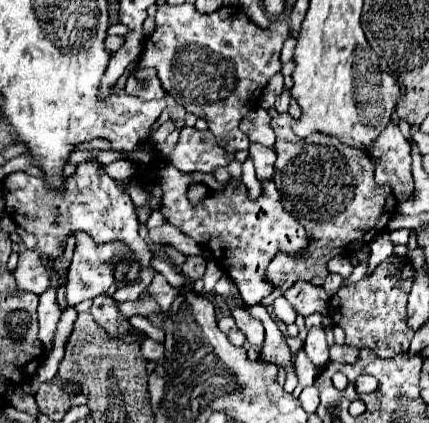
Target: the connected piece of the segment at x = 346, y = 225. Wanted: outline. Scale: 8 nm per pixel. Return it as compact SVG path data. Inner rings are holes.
M291 126L275 128L275 186L281 186L281 198L285 210L305 222L309 246L301 254L277 254L269 268L267 278L281 292L297 282L311 280L313 276L325 278L327 262L333 256L351 256L373 242L377 232L381 234L387 222L393 218L397 200L389 186L379 186L373 178L375 164L371 158L361 158L357 150L341 146L337 138L325 138L325 134L311 134L301 140L295 138Z

